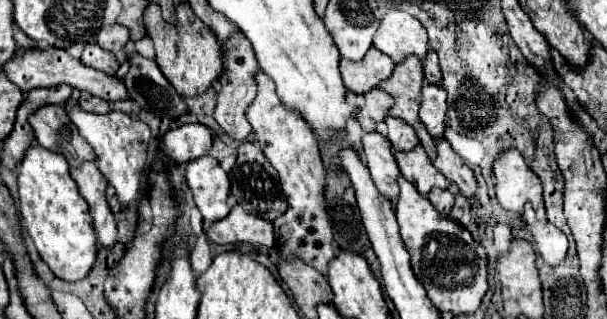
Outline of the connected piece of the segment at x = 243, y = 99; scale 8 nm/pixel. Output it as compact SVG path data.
M241 32L231 34L231 38L227 38L225 44L225 68L223 74L219 76L221 90L217 92L213 118L225 130L225 134L229 134L235 140L245 140L251 134L251 124L245 116L245 110L257 96L257 84L255 84L257 72L259 72L259 62L251 50L251 42L247 42L247 38Z

